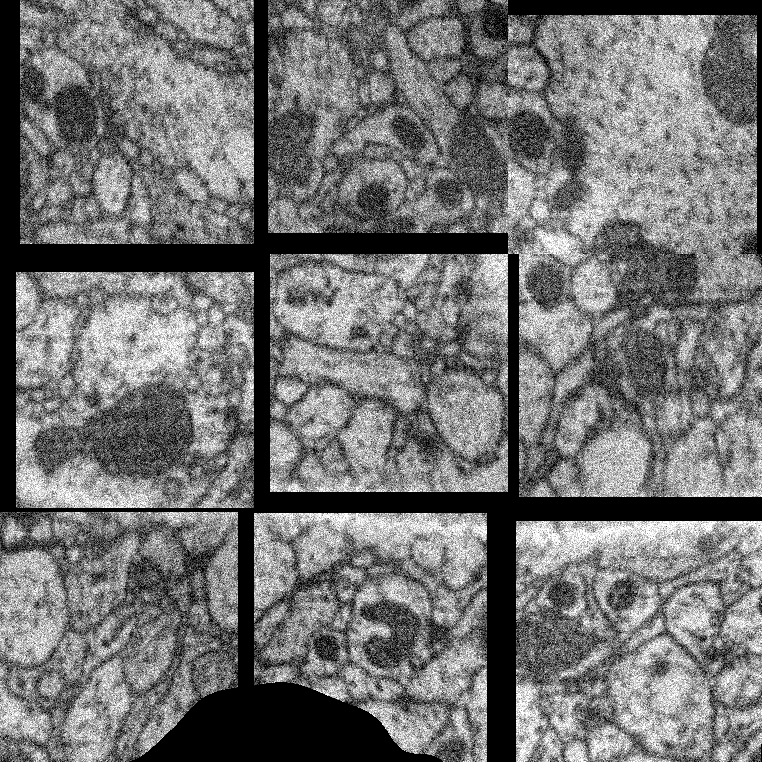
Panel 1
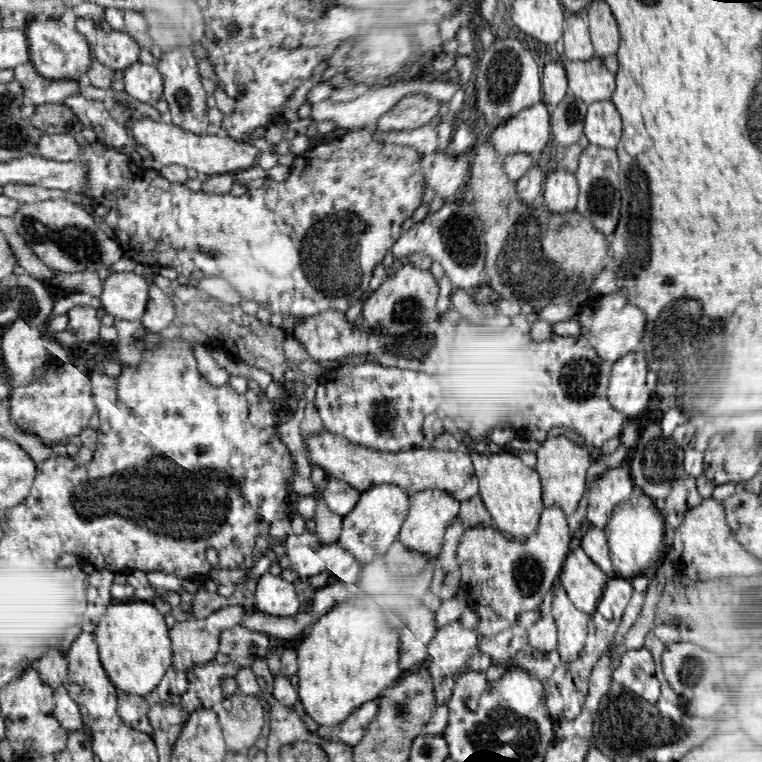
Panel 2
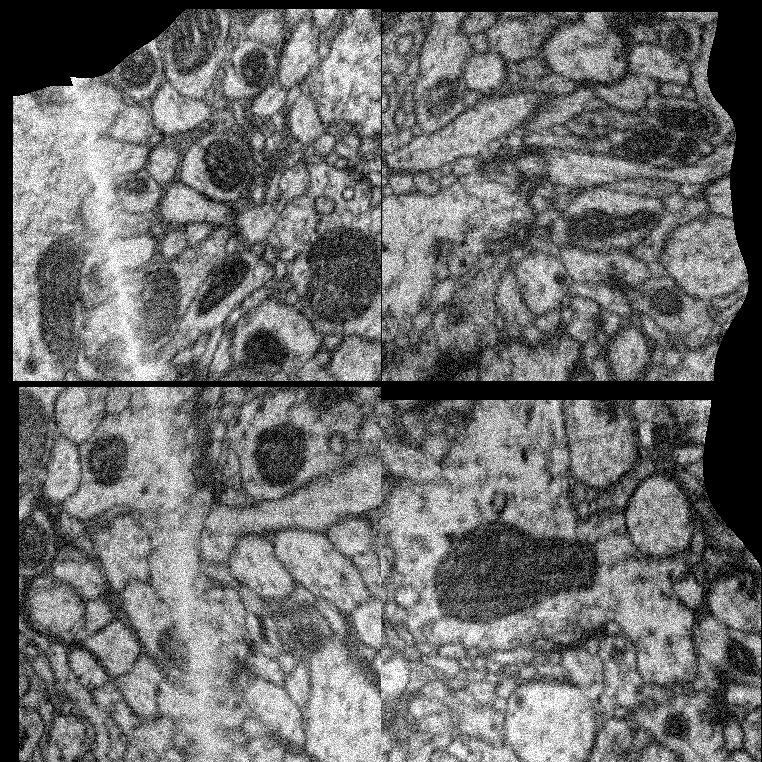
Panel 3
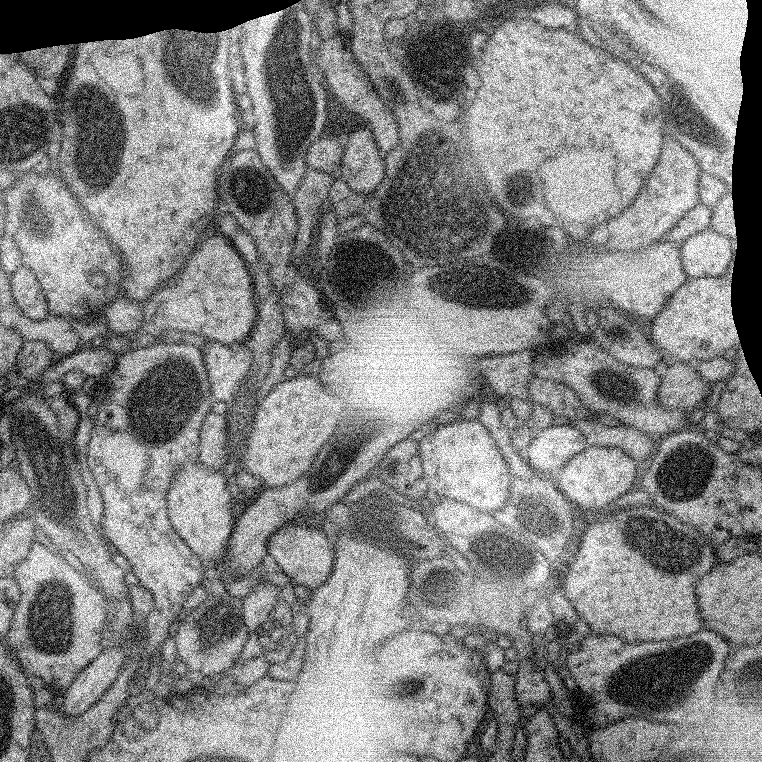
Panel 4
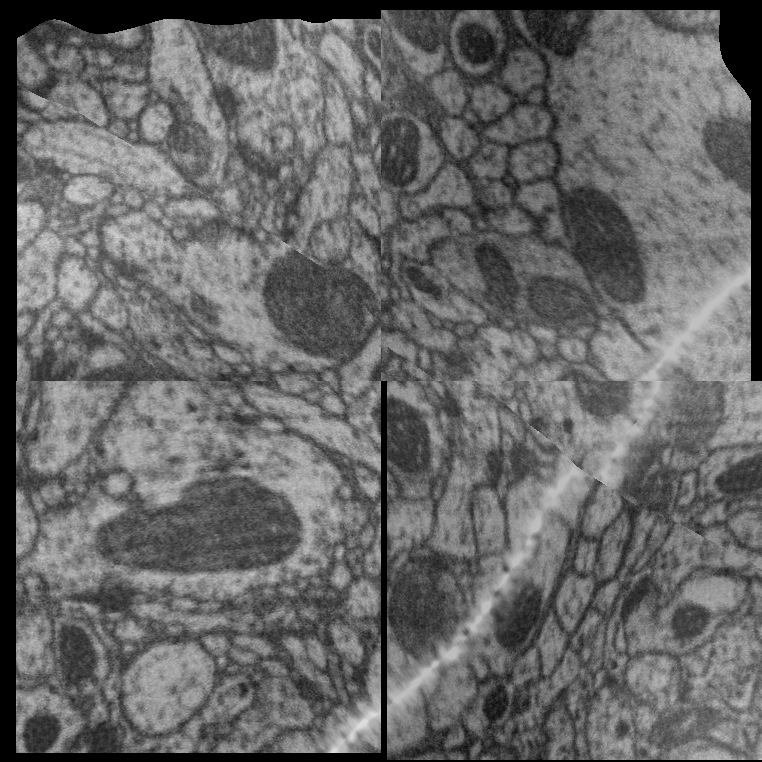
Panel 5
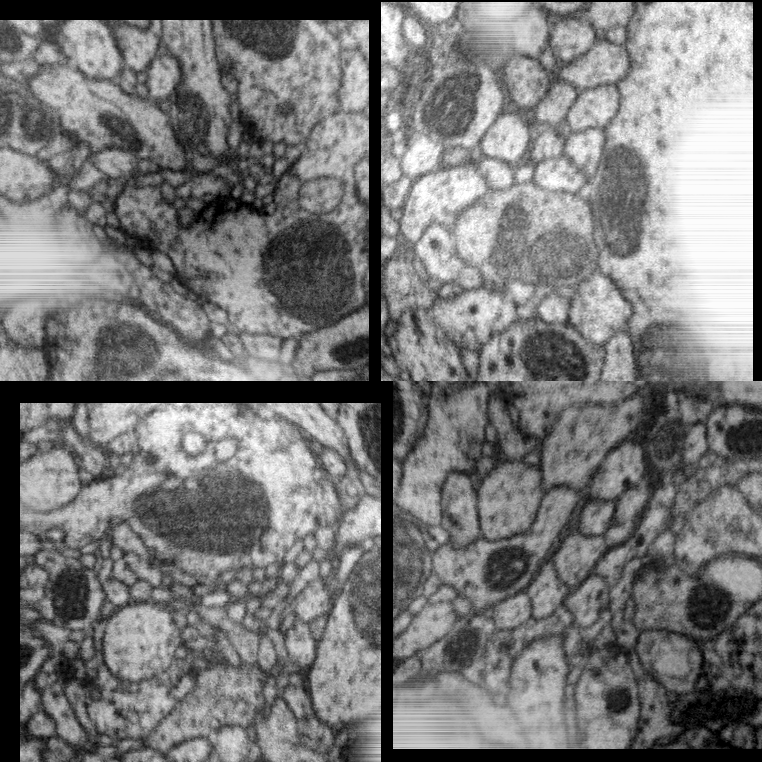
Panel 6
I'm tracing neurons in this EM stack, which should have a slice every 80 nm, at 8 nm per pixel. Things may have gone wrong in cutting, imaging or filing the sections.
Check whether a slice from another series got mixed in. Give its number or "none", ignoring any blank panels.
4

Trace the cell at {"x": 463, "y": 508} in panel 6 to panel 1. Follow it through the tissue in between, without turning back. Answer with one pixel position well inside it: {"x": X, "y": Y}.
{"x": 397, "y": 381}

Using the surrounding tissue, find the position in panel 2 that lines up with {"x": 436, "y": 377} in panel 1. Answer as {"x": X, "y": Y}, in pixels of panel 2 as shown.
{"x": 482, "y": 463}

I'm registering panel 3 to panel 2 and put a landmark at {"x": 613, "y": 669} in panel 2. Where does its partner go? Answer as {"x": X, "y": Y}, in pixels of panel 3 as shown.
{"x": 93, "y": 732}

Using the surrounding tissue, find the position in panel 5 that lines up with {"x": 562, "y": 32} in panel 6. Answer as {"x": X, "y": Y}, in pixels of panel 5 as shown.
{"x": 485, "y": 95}

